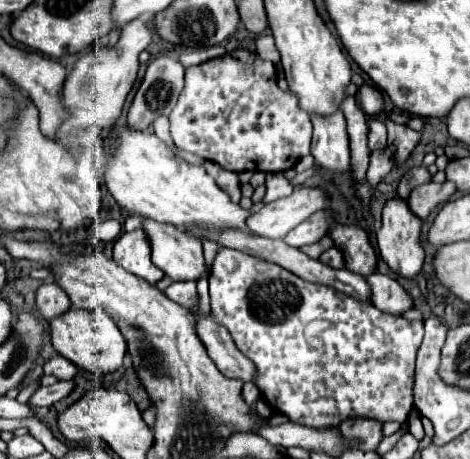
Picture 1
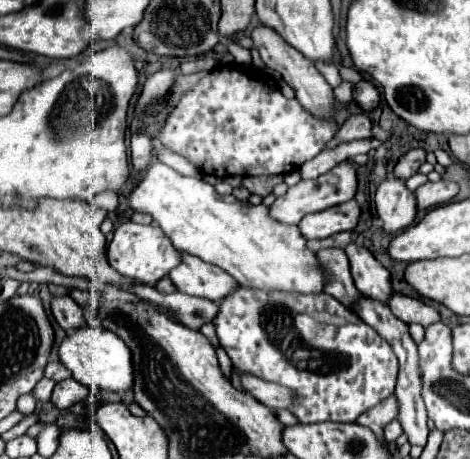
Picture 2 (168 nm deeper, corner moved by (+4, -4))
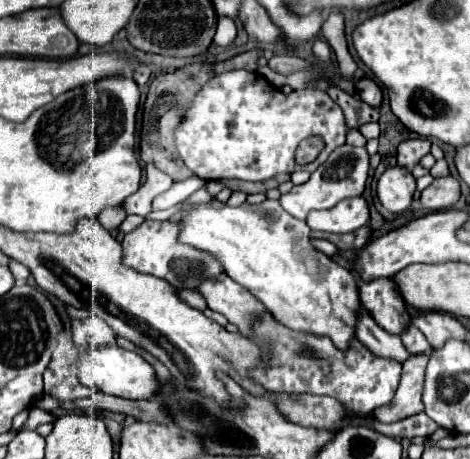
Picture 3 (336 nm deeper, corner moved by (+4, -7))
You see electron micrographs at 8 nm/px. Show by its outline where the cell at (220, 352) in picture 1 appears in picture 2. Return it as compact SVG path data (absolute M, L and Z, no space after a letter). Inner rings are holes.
M235 369L235 373L241 377L243 389L247 389L259 403L267 405L269 409L287 409L289 401L293 401L293 393L289 393L289 389L285 389L277 383L259 379L241 369Z

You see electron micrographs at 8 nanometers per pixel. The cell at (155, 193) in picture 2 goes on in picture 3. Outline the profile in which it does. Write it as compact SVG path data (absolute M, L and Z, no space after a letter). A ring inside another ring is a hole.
M265 200L261 204L241 206L223 206L221 210L211 208L209 204L187 206L187 214L183 216L183 230L179 240L183 244L207 250L217 256L223 264L225 272L241 286L245 286L255 298L259 298L265 308L281 320L281 324L299 332L313 332L313 336L329 336L337 348L349 348L351 340L355 340L355 326L359 318L359 290L353 274L339 264L335 264L329 256L315 250L309 240L309 226L303 220L287 214L277 200Z

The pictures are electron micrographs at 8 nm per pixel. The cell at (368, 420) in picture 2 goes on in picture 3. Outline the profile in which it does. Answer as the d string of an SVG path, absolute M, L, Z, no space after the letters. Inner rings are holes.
M431 352L425 354L415 354L403 364L403 374L401 374L401 384L397 388L395 398L377 408L373 412L375 420L379 422L399 422L403 418L415 416L423 412L423 384L425 384L425 368L431 358Z

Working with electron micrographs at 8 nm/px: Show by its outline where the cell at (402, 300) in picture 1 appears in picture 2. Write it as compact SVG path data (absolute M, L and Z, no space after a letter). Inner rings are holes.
M393 293L389 297L389 309L393 311L393 315L397 319L401 319L407 325L409 323L419 323L423 327L429 327L431 323L439 321L439 313L433 307L421 303L419 299L401 295L401 293Z

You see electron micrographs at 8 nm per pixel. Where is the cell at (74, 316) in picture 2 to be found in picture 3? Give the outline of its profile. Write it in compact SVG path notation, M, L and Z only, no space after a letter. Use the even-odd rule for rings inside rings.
M91 314L85 320L73 320L73 342L83 348L111 346L115 344L115 334L101 318Z

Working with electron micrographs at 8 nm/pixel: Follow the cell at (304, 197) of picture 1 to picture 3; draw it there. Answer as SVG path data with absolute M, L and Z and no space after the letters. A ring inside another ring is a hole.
M343 144L343 146L337 146L329 154L329 158L323 162L323 166L319 166L305 184L293 186L287 194L283 194L279 198L279 202L291 216L295 216L299 220L305 220L305 216L311 210L327 210L327 208L333 208L337 202L341 202L345 198L361 196L363 190L365 190L367 176L369 176L367 148L355 148L355 146Z

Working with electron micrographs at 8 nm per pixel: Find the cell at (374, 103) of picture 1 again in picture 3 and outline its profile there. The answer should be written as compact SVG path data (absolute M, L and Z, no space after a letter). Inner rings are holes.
M361 78L359 82L355 82L355 90L361 96L363 102L367 102L369 106L377 108L381 104L381 88L377 86L375 80L371 78Z

